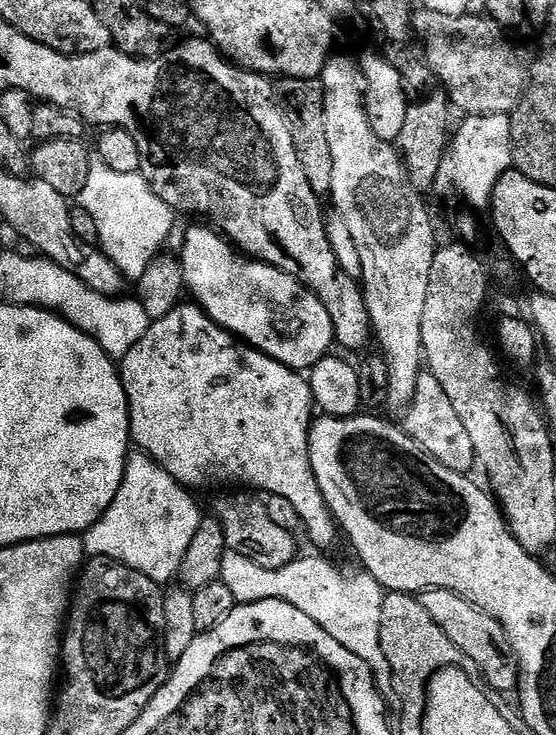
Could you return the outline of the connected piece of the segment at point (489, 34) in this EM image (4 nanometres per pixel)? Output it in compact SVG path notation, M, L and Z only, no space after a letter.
M421 7L413 11L412 25L416 31L416 39L424 45L428 69L438 84L440 80L439 87L448 93L451 103L459 111L461 108L468 116L508 116L524 97L524 89L528 87L528 68L520 61L515 46L504 37L507 36L505 29L501 28L497 20L484 14L472 15L438 14L438 10Z

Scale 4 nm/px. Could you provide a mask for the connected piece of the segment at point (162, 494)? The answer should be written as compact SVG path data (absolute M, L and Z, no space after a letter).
M133 451L129 455L124 467L122 486L118 486L118 494L114 494L114 502L94 522L94 526L83 533L84 551L89 557L102 560L113 560L119 564L130 566L146 578L161 586L167 585L168 579L175 577L180 571L182 557L190 546L194 534L198 534L198 526L202 519L200 508L191 491L176 481L171 474L160 465L157 460L152 459L147 452Z

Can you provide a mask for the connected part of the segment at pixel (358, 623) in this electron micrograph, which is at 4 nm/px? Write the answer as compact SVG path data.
M225 551L224 561L220 570L220 579L230 586L230 594L240 604L253 604L259 600L281 600L290 602L306 618L314 618L334 642L346 646L350 654L354 654L363 664L368 666L380 692L381 698L387 702L389 713L395 714L398 702L394 694L394 682L390 674L390 662L386 662L386 654L382 654L382 602L386 590L369 572L343 572L336 564L323 560L323 555L301 555L294 562L282 566L278 570L266 570L250 558L242 558L242 554Z

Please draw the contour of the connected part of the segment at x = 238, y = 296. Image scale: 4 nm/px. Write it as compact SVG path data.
M211 227L192 228L184 236L184 245L178 252L181 270L184 271L184 288L192 291L191 299L200 305L213 322L227 332L239 336L272 360L282 362L293 370L311 370L318 361L329 355L333 347L332 319L324 303L313 292L299 284L293 276L278 270L262 260L249 259L241 254L219 232Z

